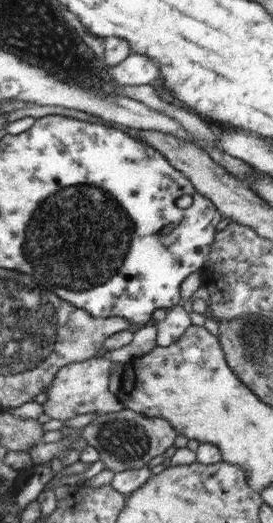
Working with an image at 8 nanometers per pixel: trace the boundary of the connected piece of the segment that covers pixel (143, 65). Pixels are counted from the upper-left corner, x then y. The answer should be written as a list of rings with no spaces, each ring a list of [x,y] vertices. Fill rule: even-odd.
[[[129,55],[120,64],[108,66],[106,73],[120,85],[146,85],[159,77],[158,65],[142,55]]]

